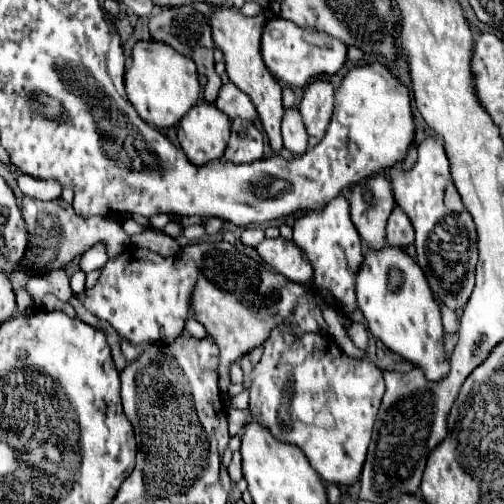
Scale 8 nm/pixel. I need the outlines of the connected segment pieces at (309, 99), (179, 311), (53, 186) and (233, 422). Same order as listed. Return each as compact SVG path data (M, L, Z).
M324 79L312 81L306 87L304 97L300 101L300 115L302 115L308 135L314 135L318 139L324 137L326 127L332 117L332 107L334 107L332 83L324 81Z
M136 247L136 253L124 251L108 261L94 287L84 291L84 307L102 321L108 321L122 339L132 345L174 343L186 333L184 325L190 313L192 291L196 287L198 267L180 255L164 257L150 249Z
M18 175L18 187L20 191L26 191L26 195L48 201L48 199L58 199L62 193L62 185L54 183L54 179L36 179L30 175Z
M228 409L228 425L230 425L230 435L238 435L244 427L248 419L248 413L246 411L240 411L240 409Z

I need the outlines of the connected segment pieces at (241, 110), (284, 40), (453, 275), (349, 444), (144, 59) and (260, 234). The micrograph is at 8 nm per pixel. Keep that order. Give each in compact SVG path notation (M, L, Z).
M234 83L222 85L220 95L218 95L218 101L216 101L216 107L222 113L226 113L230 119L240 117L240 119L256 121L256 117L258 117L252 101L238 87L234 87Z
M278 17L266 23L262 33L262 57L266 67L292 87L304 87L314 77L338 73L346 63L346 51L348 47L342 41L310 27L298 27L296 23Z
M424 139L418 145L418 161L412 171L402 173L390 169L396 205L408 215L416 231L416 261L426 275L426 281L436 297L448 309L462 309L474 289L478 235L474 221L454 187L450 175L450 161L444 147L434 139Z
M280 325L272 329L270 339L264 343L264 355L254 369L248 409L250 417L256 417L256 421L262 423L274 435L274 439L296 445L326 483L350 487L360 479L384 391L386 387L382 371L372 357L348 357L338 345L334 357L330 351L330 341L324 335L306 333L302 337L294 337L288 325Z
M140 41L132 51L132 65L126 71L126 93L138 115L156 129L174 127L200 99L200 81L196 65L186 55L158 41Z
M248 227L248 229L244 229L244 233L242 233L242 237L240 237L246 245L250 245L250 247L254 247L254 245L258 245L258 241L260 239L264 239L264 229L256 229L256 227Z

